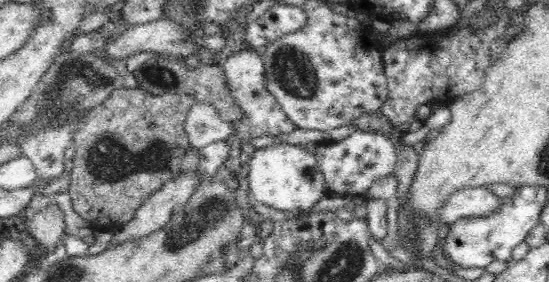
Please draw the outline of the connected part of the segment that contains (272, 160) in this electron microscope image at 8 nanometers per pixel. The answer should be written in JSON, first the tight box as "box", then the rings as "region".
{"box":[248,142,327,213],"region":[[[282,142],[257,149],[248,163],[250,196],[262,205],[288,213],[308,213],[324,195],[327,195],[326,180],[315,154],[306,152],[304,146]]]}

